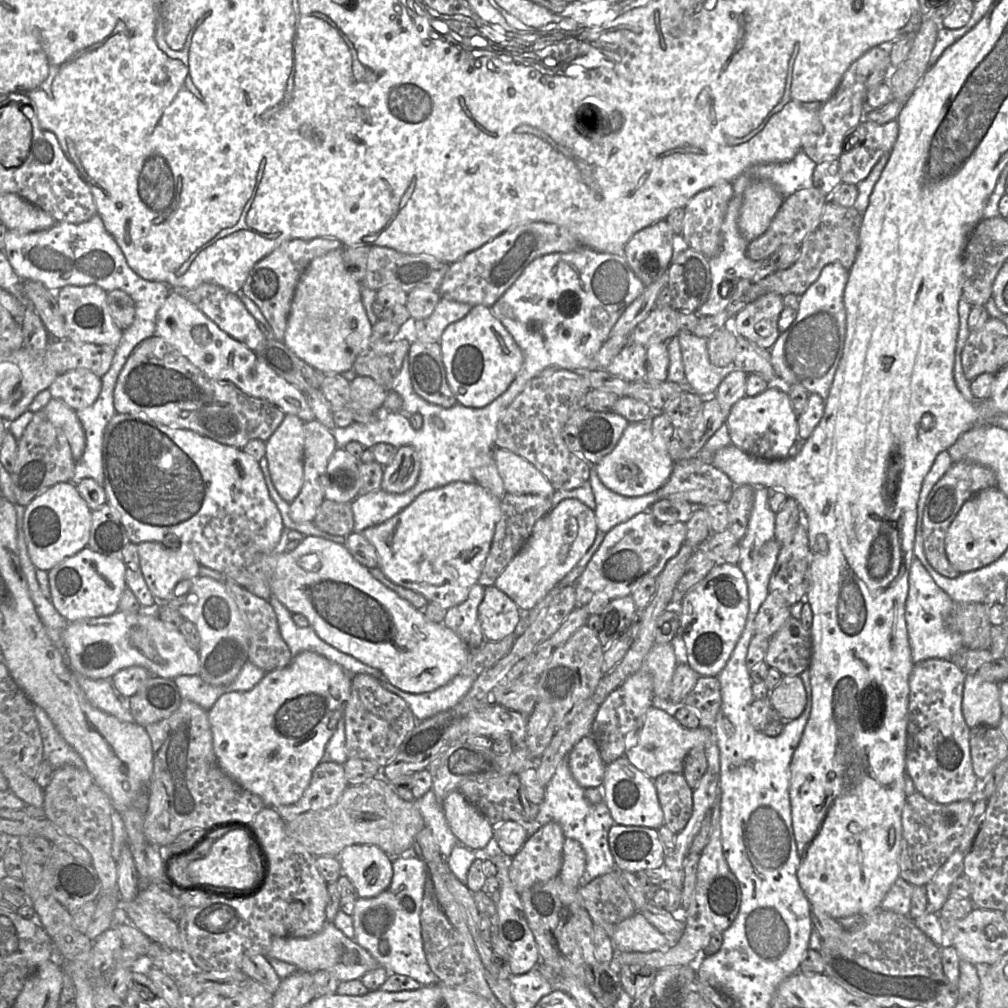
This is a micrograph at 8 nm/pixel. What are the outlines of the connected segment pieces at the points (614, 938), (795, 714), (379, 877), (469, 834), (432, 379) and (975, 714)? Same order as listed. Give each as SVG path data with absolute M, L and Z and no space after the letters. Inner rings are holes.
M636 912L620 922L610 937L614 949L620 952L667 951L669 941L652 926L642 915Z
M783 676L778 686L770 692L769 700L784 721L793 721L799 718L806 707L807 695L800 676Z
M376 845L346 846L337 859L341 874L349 878L361 898L375 897L391 883L393 858Z
M459 790L445 797L442 809L451 831L466 848L484 848L493 838L494 826Z
M414 341L410 345L409 372L415 392L431 404L451 408L457 400L446 379L439 342Z
M966 675L962 713L968 727L997 728L1002 717L999 684L976 675Z

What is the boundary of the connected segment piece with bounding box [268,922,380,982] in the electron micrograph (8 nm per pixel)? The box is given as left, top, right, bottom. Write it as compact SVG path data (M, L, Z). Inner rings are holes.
M326 922L318 934L309 938L274 937L268 956L291 963L301 971L313 973L321 969L327 970L339 982L360 979L367 972L380 967L366 949L354 939L346 937L333 922Z

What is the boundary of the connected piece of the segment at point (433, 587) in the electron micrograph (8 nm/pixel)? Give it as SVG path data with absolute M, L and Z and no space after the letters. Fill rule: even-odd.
M455 481L422 492L397 515L365 529L362 534L374 546L378 555L378 568L389 580L421 594L429 603L436 603L448 610L463 603L470 588L478 582L501 516L500 507L501 499L480 484Z

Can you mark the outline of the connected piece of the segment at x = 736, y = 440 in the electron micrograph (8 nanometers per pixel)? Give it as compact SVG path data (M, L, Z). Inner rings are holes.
M776 384L757 396L744 396L736 402L727 416L726 424L733 445L757 459L771 461L787 458L789 450L799 440L798 417L786 386Z

